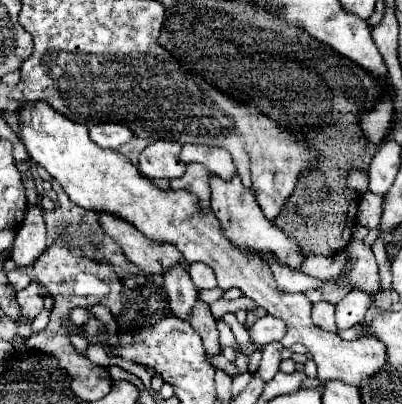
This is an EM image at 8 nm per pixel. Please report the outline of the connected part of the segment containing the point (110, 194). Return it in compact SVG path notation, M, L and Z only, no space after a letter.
M27 104L19 112L21 118L21 140L29 152L29 156L41 164L65 190L65 194L81 208L95 212L115 214L129 224L137 226L145 236L149 236L157 244L173 244L179 252L183 252L187 262L203 262L213 268L219 288L239 288L247 298L251 298L257 306L265 308L267 314L279 318L287 326L287 334L281 340L285 348L295 344L303 344L311 354L311 360L317 365L317 375L305 379L302 388L313 388L325 380L345 380L347 384L361 386L361 380L373 376L385 364L385 346L371 338L363 336L357 340L341 340L337 334L329 334L317 328L311 322L309 310L311 302L305 294L285 294L277 290L271 270L265 262L259 262L257 256L245 256L239 248L233 248L225 234L221 232L221 224L211 210L201 210L197 200L189 196L185 190L159 190L145 178L125 156L119 152L109 152L97 148L93 140L89 140L89 128L53 112L47 104Z

